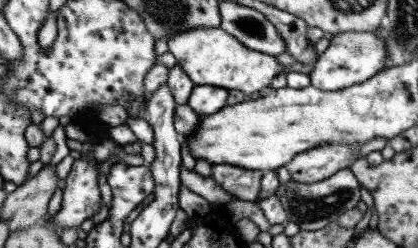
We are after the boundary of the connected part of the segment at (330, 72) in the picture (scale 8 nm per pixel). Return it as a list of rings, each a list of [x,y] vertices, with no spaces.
[[[379,28],[375,31],[333,34],[329,46],[319,55],[318,61],[314,63],[311,73],[308,74],[310,85],[321,89],[321,91],[339,91],[339,89],[345,89],[345,87],[351,87],[351,85],[357,85],[371,79],[373,75],[381,71],[383,64],[385,64],[385,58],[389,56],[389,53],[387,53],[387,39],[381,39],[377,32],[379,32]]]

